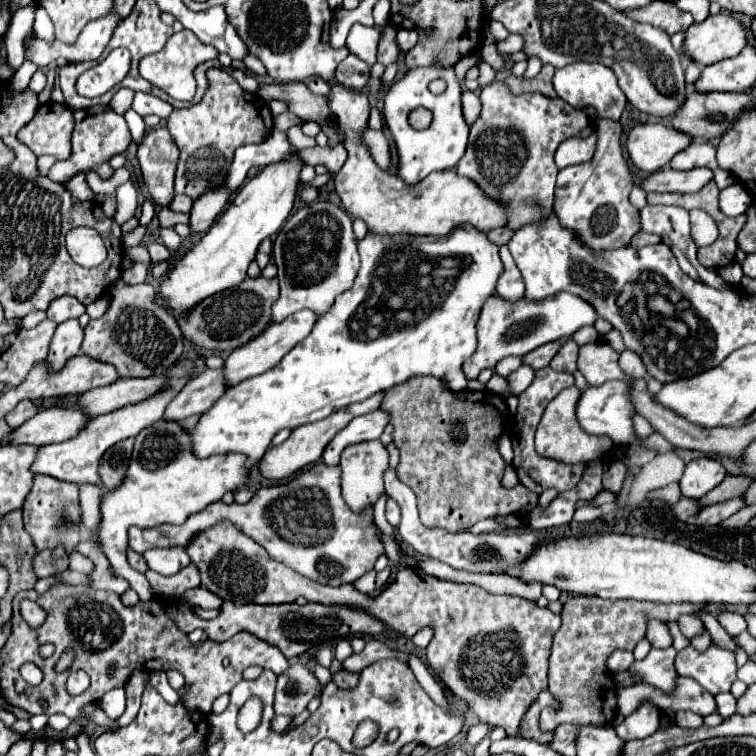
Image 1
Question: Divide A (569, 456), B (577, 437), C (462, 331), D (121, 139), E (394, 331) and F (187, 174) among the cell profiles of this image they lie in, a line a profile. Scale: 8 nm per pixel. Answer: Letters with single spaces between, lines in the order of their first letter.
A B
C E
D
F

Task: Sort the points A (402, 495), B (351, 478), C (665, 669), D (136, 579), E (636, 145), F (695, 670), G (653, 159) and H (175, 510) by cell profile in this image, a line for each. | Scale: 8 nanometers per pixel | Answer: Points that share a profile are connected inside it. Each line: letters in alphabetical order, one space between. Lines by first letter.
A
B
C
D H
E G
F

